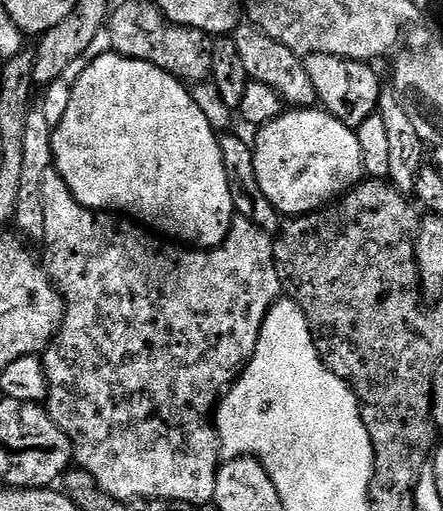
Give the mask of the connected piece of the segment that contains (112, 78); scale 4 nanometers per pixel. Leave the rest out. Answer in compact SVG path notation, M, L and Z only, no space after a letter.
M111 51L96 59L72 85L68 99L68 111L64 111L62 122L53 126L54 168L64 179L64 183L68 183L72 196L84 207L137 219L144 223L145 228L163 238L173 239L186 247L197 247L203 251L209 251L224 244L230 225L236 216L232 191L228 191L228 175L224 175L224 159L221 157L219 142L214 130L204 119L203 112L193 102L190 89L183 82L170 73L160 71L155 65L121 57L119 53Z

